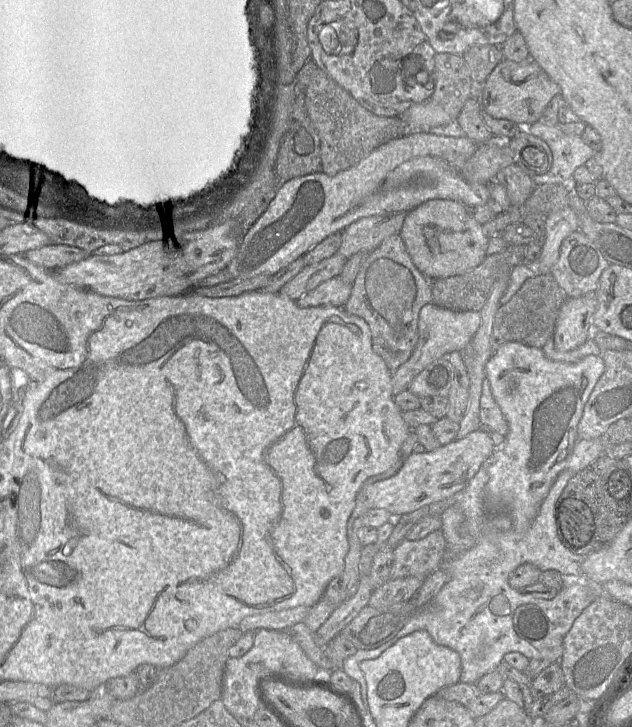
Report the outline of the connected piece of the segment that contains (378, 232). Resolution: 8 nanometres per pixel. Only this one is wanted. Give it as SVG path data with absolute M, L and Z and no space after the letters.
M408 212L362 218L342 232L342 242L337 253L347 259L358 253L369 253L386 238L401 232Z

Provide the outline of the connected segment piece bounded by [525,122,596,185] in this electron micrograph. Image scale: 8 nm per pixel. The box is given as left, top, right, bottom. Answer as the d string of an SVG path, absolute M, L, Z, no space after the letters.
M535 122L527 127L530 134L543 139L552 152L552 166L548 173L538 175L529 164L525 165L525 171L533 176L536 185L545 184L570 184L574 171L585 163L596 152L593 151L581 136L567 135L558 126L546 125Z

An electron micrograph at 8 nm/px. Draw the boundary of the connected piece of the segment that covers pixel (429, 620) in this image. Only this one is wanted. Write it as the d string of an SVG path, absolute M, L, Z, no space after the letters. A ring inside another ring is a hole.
M487 462L479 468L461 491L456 504L465 515L467 529L474 537L475 545L460 555L443 561L442 568L449 573L450 579L437 594L436 608L431 611L418 610L390 641L375 649L358 649L343 663L342 670L360 684L364 703L368 703L367 685L360 663L378 658L399 639L417 630L426 630L437 644L458 652L462 663L460 682L471 684L476 684L484 675L497 670L507 653L520 652L529 659L540 657L539 651L514 629L513 614L521 605L537 605L564 639L574 621L595 599L589 582L581 577L582 564L587 556L570 551L558 536L557 501L575 474L572 470L563 470L543 500L529 529L524 533L516 533L512 530L501 532L491 524L486 511L486 486L489 481ZM526 563L533 564L542 571L557 570L563 575L580 578L566 583L552 600L535 598L509 585L510 575L518 566Z

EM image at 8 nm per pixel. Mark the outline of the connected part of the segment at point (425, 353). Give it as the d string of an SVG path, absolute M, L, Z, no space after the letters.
M434 302L423 306L419 315L417 346L408 361L393 371L391 378L393 395L408 389L413 379L430 363L452 351L462 351L474 338L481 322L482 316L478 311L454 311L440 307Z

